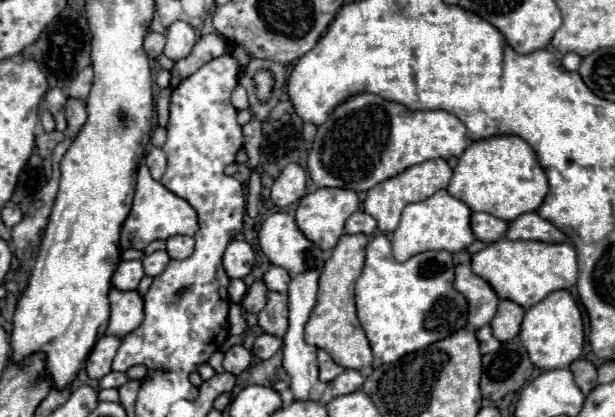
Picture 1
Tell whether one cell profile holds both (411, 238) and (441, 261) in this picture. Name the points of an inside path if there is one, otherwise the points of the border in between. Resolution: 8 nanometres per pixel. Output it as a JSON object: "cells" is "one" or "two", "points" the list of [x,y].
{"cells":"two","points":[[389,236],[393,255],[397,261],[406,261],[408,258],[416,256],[416,254],[427,251],[445,250],[446,252],[453,253]]}

